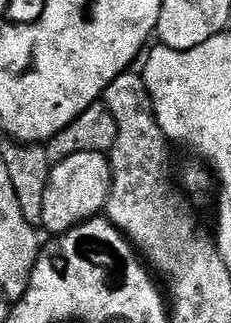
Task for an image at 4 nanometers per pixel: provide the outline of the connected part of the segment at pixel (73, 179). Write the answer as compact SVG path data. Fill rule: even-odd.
M101 152L72 154L72 158L64 158L59 164L53 165L50 169L48 186L44 190L44 214L41 227L54 232L50 234L65 234L71 232L77 224L84 224L88 220L95 219L105 209L106 199L110 196L111 179L110 161Z

